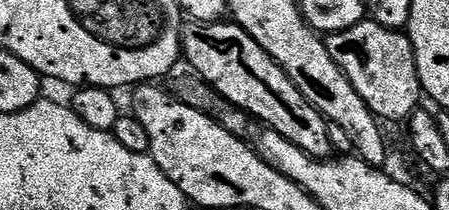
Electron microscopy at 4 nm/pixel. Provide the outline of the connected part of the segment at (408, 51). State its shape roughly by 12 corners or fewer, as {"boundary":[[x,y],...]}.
{"boundary":[[365,18],[330,33],[333,62],[380,121],[420,107],[406,31]]}

